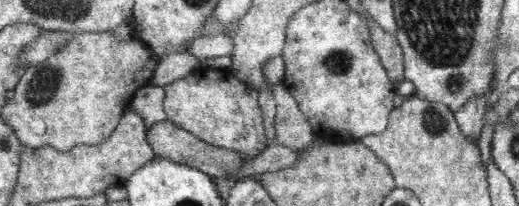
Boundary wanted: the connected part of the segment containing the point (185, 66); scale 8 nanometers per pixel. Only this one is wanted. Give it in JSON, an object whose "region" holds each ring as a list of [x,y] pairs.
{"region":[[[168,52],[160,56],[154,79],[149,85],[164,88],[177,79],[184,79],[192,70],[200,67],[201,61],[192,53]]]}

